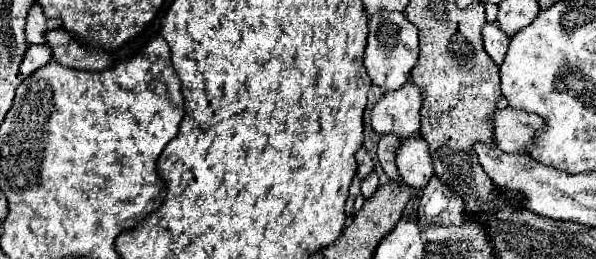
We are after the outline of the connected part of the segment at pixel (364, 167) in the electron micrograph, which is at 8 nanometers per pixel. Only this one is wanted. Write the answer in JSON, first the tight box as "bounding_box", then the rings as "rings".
{"bounding_box":[355,147,373,181],"rings":[[[361,147],[357,153],[355,153],[355,159],[357,159],[357,177],[363,181],[371,171],[373,171],[373,161],[367,153],[365,147]]]}

